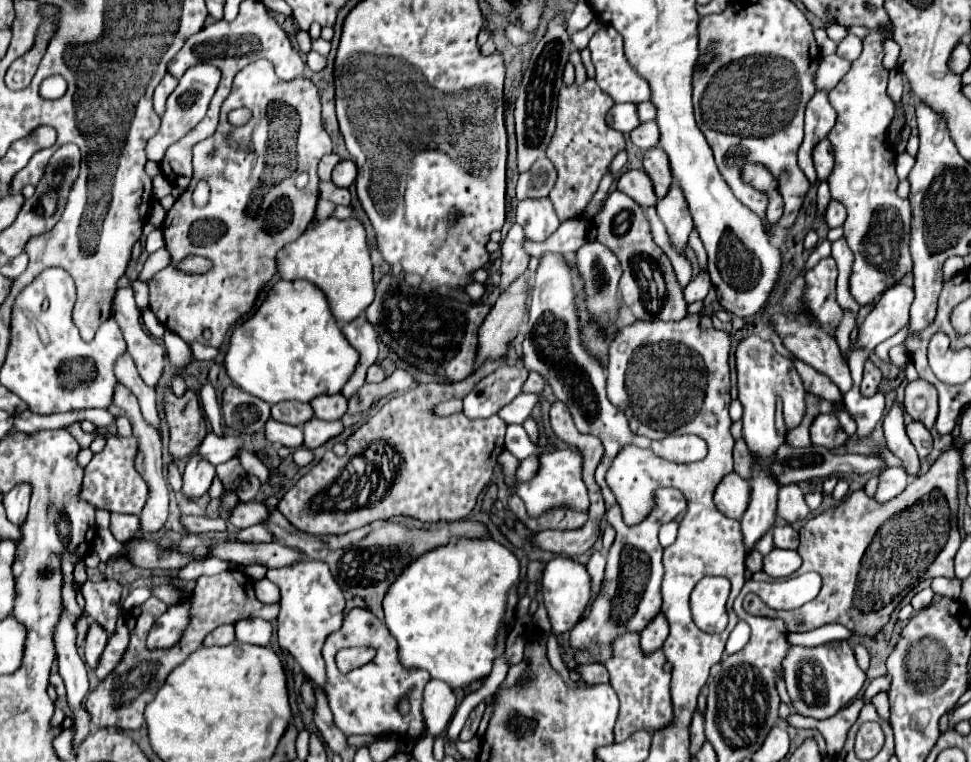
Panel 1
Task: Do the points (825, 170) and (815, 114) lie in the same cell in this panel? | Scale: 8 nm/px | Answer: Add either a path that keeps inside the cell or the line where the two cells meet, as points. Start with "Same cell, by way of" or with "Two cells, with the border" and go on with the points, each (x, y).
Two cells, with the border (819, 182), (816, 169), (813, 165), (812, 152), (814, 151), (814, 148), (818, 145), (818, 142), (827, 139)

